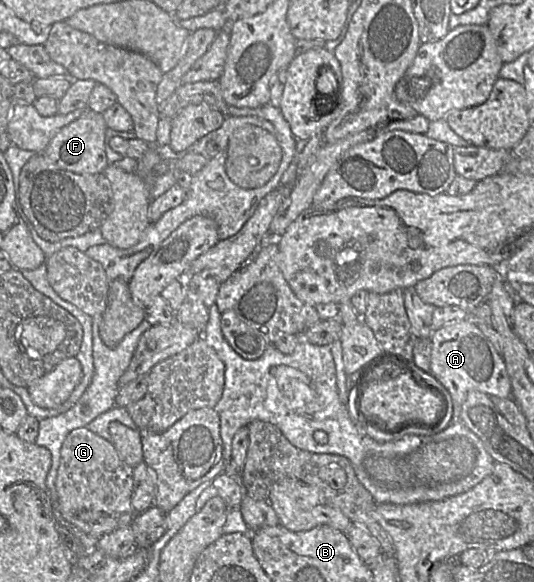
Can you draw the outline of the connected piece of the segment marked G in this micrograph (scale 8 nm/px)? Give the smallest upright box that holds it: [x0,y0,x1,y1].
[56,427,136,539]

